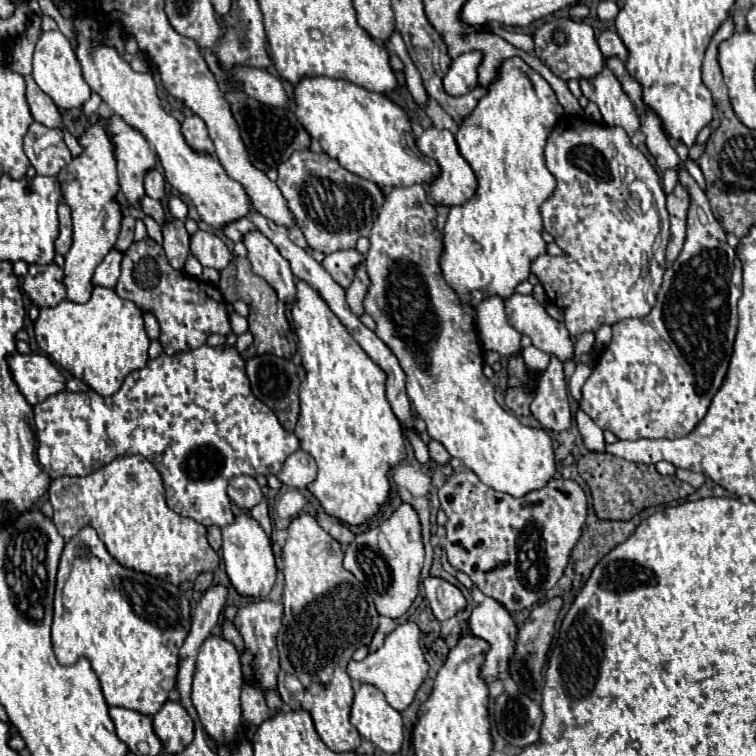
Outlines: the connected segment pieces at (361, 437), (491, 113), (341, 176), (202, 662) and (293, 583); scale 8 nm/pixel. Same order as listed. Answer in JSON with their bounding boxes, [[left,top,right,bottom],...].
[[292,281,404,525],[440,59,564,307],[276,149,384,255],[192,635,244,745],[277,513,378,753]]

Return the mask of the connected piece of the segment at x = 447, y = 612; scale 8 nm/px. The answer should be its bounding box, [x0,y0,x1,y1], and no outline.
[422,577,466,621]

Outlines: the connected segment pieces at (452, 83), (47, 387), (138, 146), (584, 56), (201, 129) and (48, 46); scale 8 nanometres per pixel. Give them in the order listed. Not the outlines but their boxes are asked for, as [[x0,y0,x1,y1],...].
[[444,51,482,97],[8,353,66,405],[108,115,156,209],[534,19,604,81],[182,115,214,153],[34,31,90,109]]

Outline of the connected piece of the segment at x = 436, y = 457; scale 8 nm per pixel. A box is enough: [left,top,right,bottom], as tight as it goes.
[428,441,450,465]

